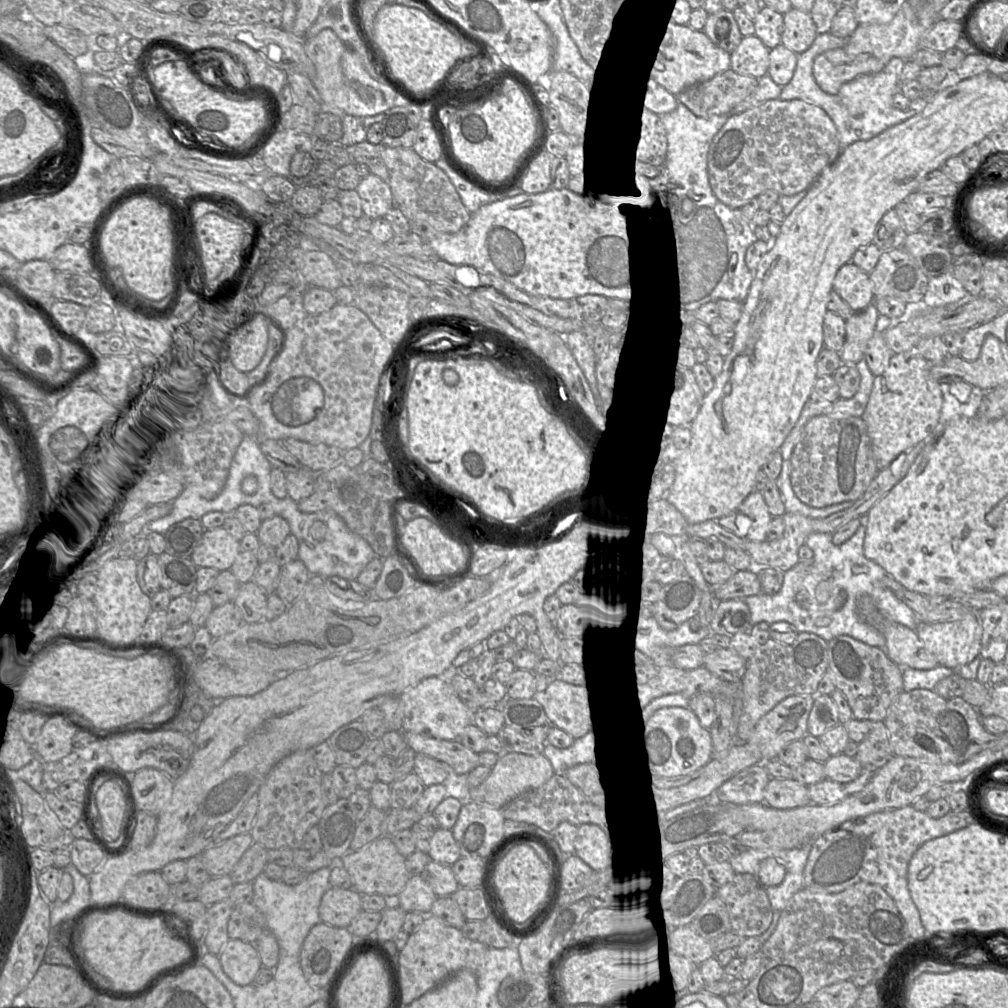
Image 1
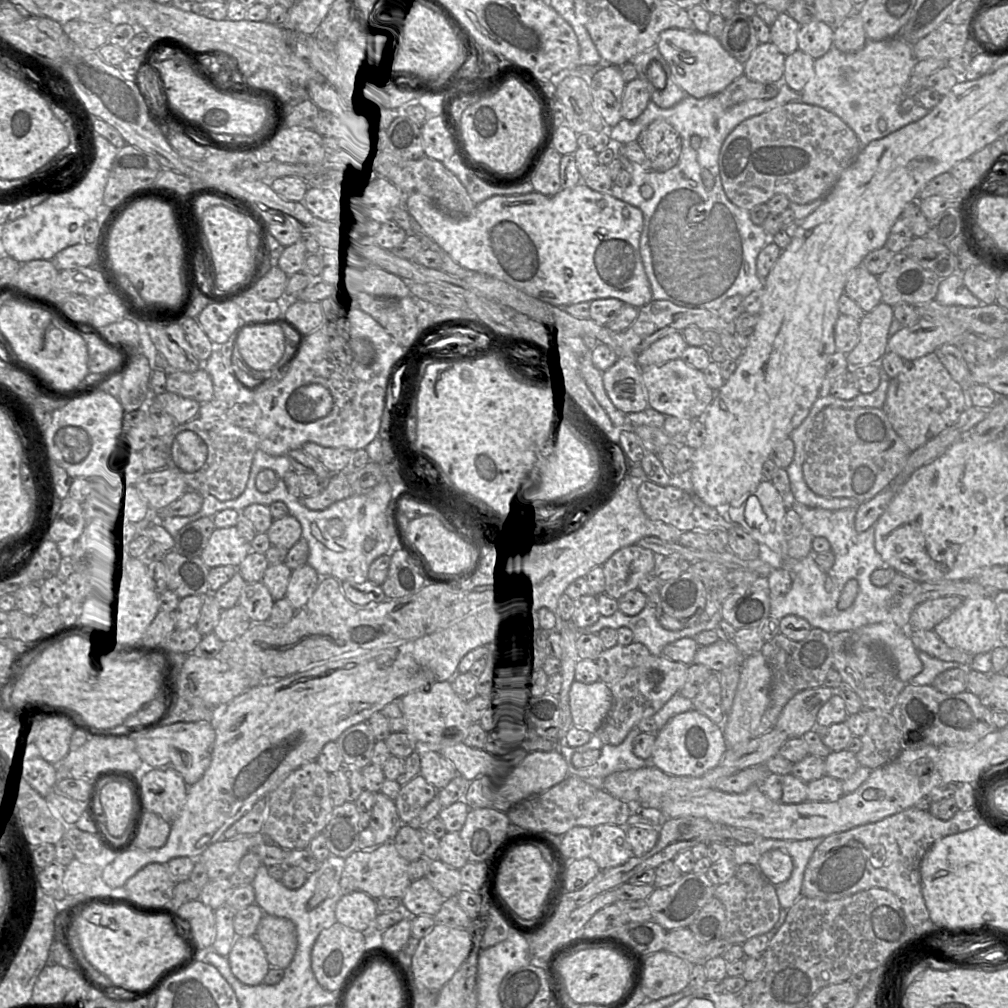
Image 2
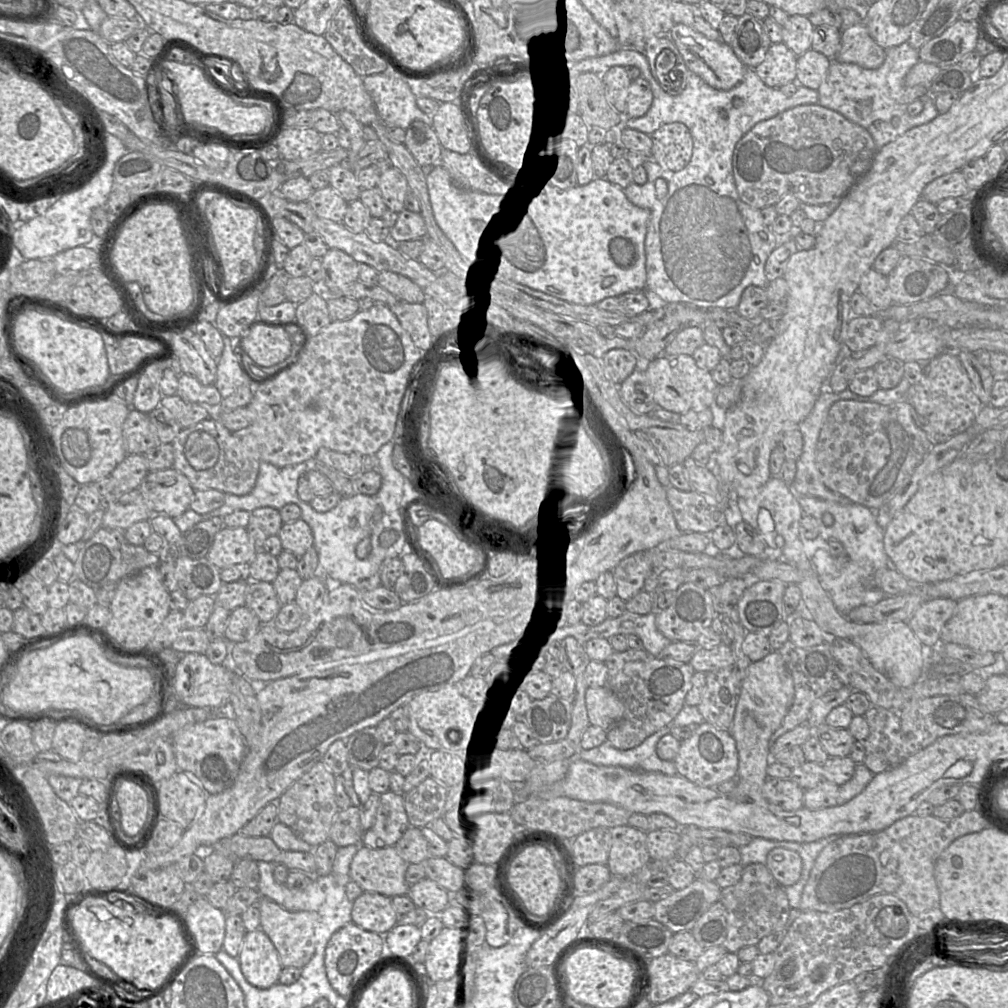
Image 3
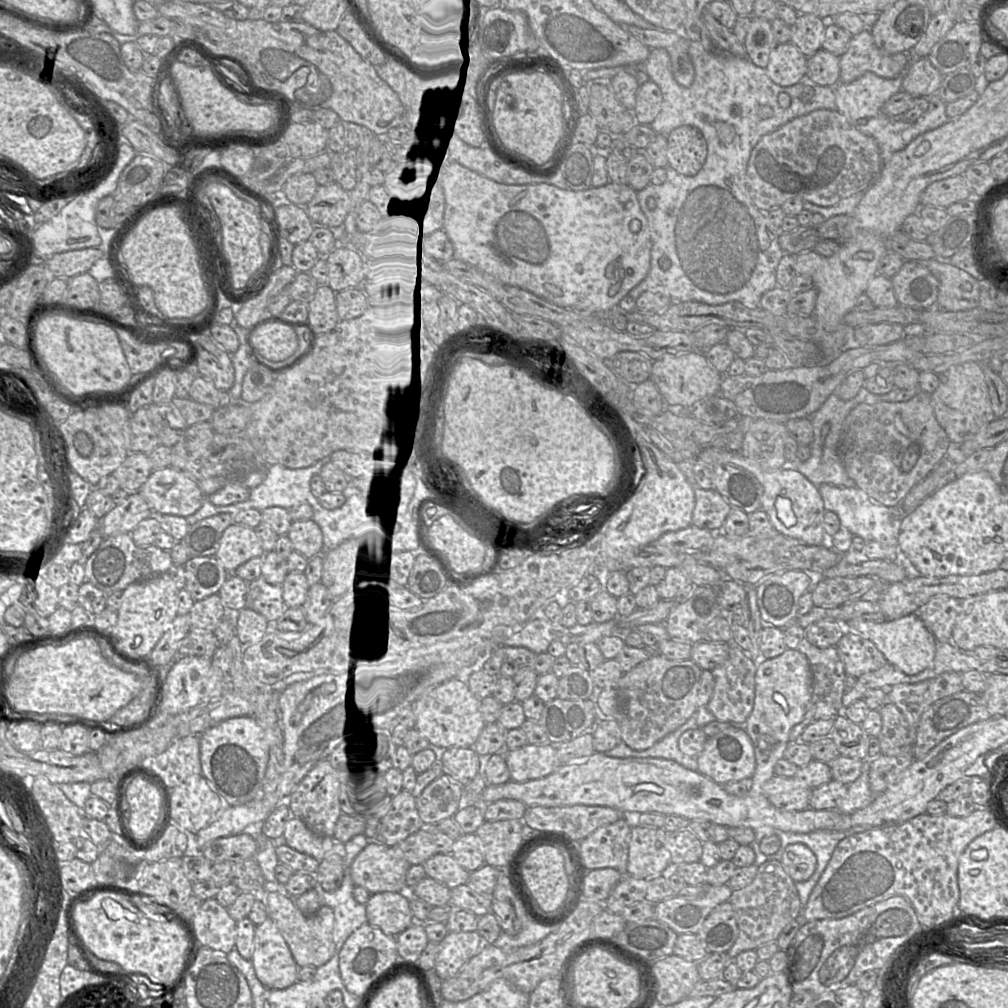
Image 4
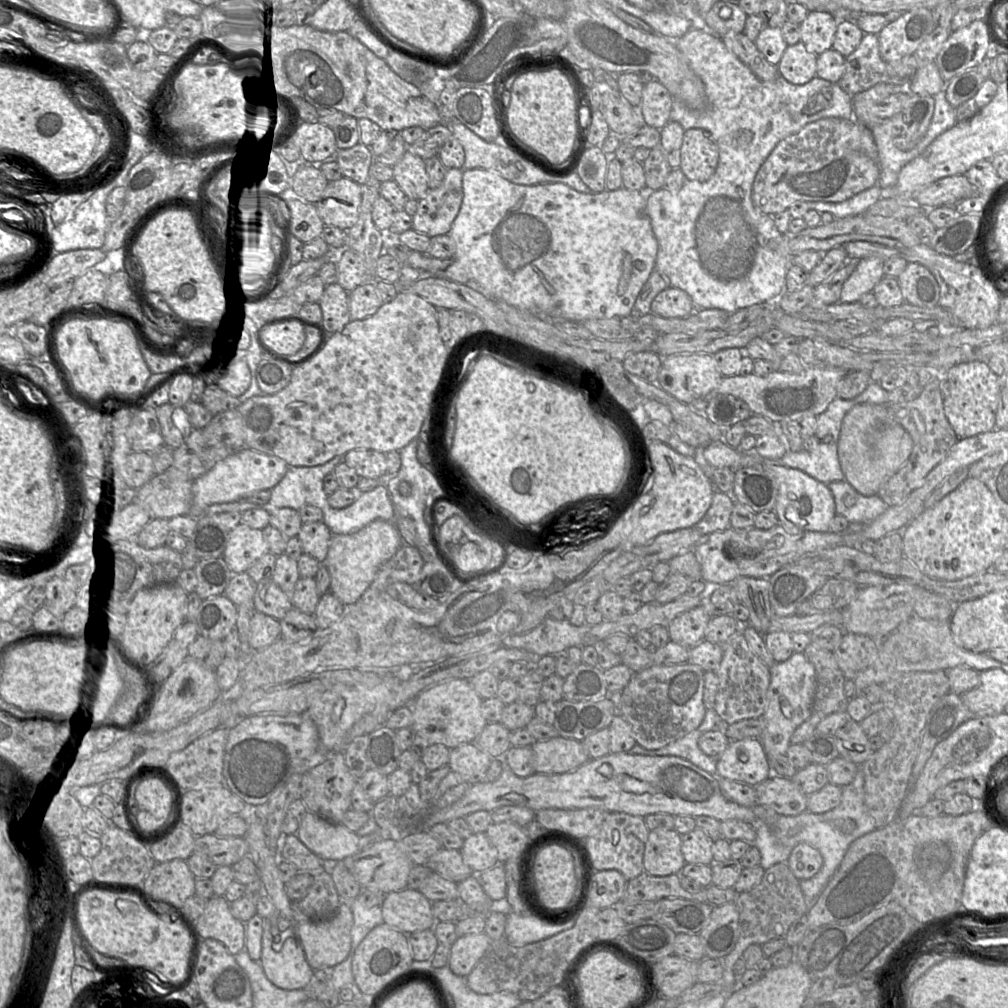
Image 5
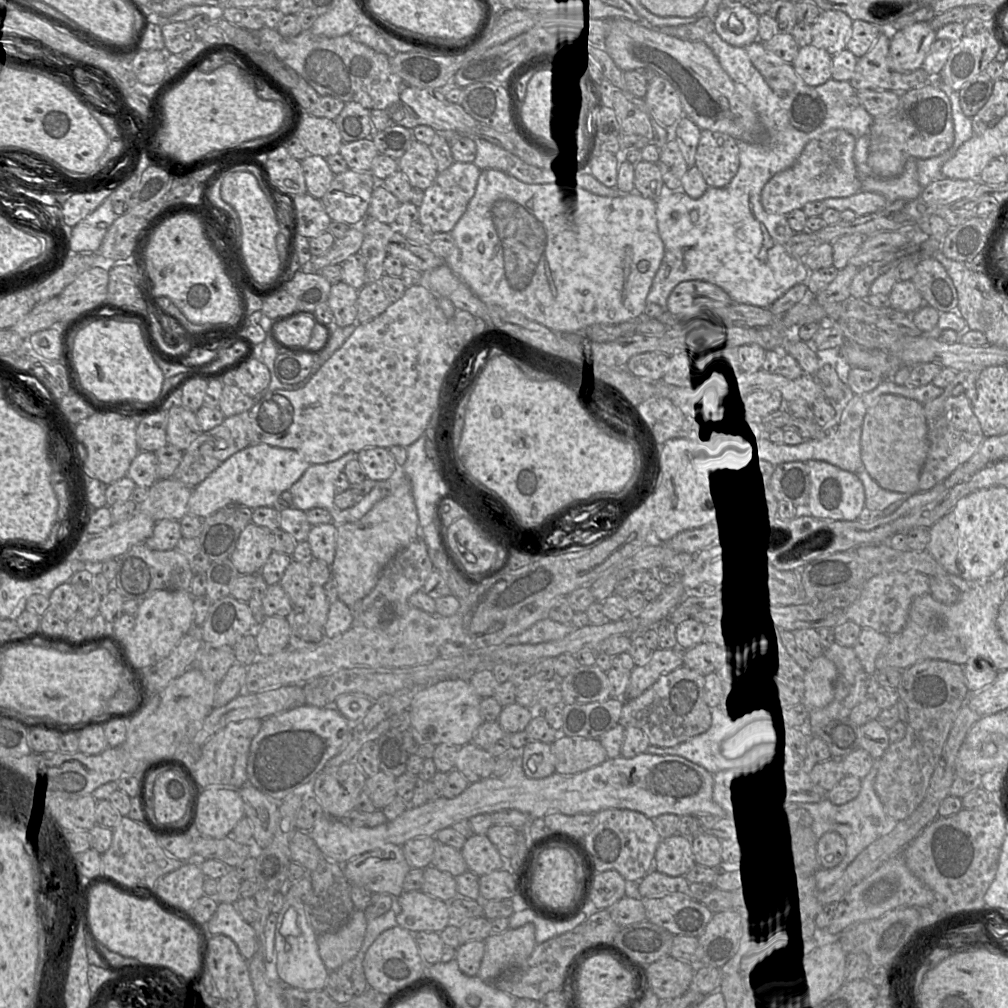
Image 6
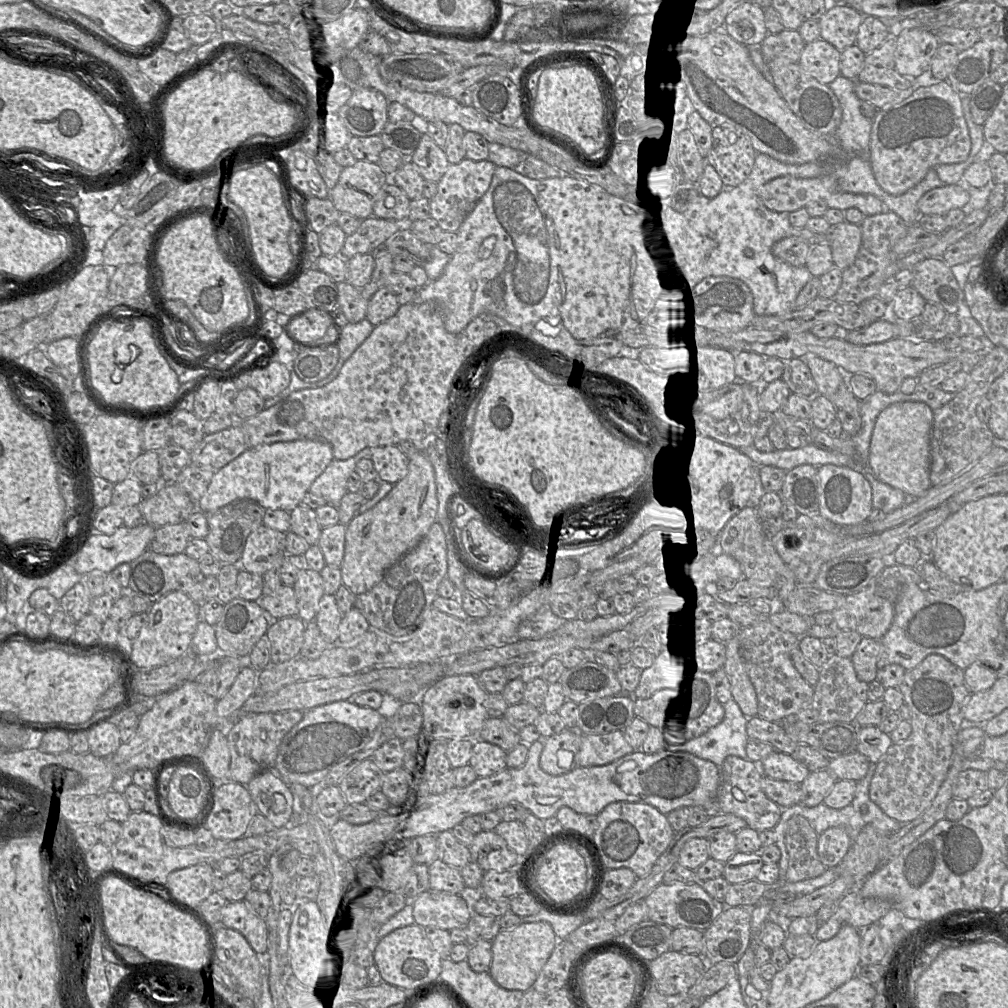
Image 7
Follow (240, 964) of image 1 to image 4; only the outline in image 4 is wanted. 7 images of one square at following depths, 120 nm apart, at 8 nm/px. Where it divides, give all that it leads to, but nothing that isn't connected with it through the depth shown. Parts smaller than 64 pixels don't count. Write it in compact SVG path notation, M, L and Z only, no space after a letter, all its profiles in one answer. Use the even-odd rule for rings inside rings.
M269 917L256 926L251 962L259 981L269 989L285 989L298 982L300 967Z

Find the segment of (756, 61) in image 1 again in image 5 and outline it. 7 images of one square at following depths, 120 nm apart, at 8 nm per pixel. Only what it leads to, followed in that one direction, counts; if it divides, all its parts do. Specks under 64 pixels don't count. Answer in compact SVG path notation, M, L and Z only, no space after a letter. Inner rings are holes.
M802 42L788 45L777 64L779 73L792 84L806 84L817 76L817 56Z

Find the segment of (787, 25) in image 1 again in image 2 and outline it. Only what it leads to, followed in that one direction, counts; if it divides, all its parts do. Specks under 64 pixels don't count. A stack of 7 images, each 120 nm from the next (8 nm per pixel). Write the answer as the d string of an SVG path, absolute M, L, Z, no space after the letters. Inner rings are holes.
M814 20L800 26L797 35L798 49L817 59L833 47L835 27Z

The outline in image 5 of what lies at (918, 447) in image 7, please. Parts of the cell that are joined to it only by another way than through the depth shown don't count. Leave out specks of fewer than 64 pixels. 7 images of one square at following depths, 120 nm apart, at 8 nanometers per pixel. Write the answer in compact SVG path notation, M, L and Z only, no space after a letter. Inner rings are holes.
M863 404L844 417L838 441L838 458L845 480L860 494L878 495L883 484L909 459L913 440L899 424L890 422L886 405Z

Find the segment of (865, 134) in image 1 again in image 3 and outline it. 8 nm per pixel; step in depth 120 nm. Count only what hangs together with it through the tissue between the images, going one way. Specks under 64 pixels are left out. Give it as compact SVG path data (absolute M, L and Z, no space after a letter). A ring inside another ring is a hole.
M905 42L884 50L885 59L877 69L867 69L832 58L827 75L817 89L819 105L840 113L849 121L866 129L878 149L939 115L932 94L927 95L923 110L916 116L910 116L906 110L907 105L900 104L900 97L905 88L905 77L919 61L918 49Z

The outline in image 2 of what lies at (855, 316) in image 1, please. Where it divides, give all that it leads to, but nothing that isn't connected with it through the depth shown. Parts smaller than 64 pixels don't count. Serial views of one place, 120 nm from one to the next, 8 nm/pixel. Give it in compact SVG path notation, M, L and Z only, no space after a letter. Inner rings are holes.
M880 303L859 321L860 339L856 347L846 354L849 368L878 364L888 352L889 328L894 320L893 308Z

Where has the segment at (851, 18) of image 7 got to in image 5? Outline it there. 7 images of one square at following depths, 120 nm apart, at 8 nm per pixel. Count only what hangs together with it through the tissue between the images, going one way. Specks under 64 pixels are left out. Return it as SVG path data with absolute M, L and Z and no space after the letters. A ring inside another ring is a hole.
M810 11L800 23L801 42L816 55L832 49L839 19L825 11Z

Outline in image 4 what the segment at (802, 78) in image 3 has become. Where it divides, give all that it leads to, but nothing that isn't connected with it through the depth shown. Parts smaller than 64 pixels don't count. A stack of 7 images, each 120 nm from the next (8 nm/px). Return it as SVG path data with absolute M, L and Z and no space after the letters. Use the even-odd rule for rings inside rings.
M824 49L807 59L807 78L818 85L834 87L839 82L839 57Z

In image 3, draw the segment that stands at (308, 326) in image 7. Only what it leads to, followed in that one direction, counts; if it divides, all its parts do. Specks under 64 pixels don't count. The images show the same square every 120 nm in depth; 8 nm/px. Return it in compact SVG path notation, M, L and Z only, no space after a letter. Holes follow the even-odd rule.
M252 324L240 337L239 348L251 360L251 377L270 375L287 365L297 348L289 332L280 327Z

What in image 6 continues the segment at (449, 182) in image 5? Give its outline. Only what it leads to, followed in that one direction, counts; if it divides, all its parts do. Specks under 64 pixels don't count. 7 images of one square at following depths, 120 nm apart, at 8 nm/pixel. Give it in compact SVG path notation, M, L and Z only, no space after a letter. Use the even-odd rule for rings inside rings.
M454 162L445 171L438 173L434 182L424 190L419 207L419 222L429 227L434 234L451 232L475 194L480 173L481 170L473 162Z

